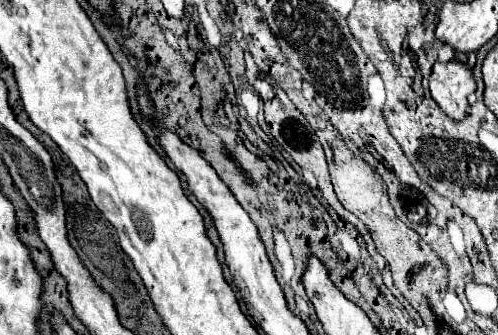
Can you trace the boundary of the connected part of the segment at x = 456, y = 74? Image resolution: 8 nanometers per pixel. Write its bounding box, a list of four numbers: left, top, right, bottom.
[429,59,477,121]

